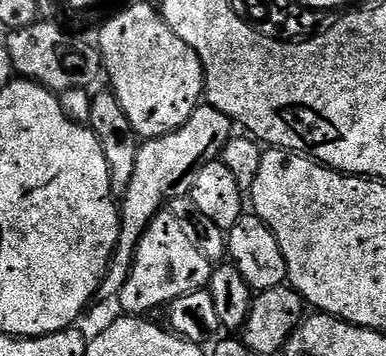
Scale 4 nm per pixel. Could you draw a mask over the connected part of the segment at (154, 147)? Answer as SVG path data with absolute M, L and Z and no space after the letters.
M202 102L188 118L188 122L184 122L184 126L151 140L143 139L139 143L132 182L128 182L128 190L120 197L118 245L114 248L114 256L106 267L106 276L98 288L98 296L101 299L113 301L120 294L134 265L134 255L140 238L152 218L177 196L189 196L190 187L198 171L208 162L221 157L224 146L235 132L235 121L229 120L212 105Z

